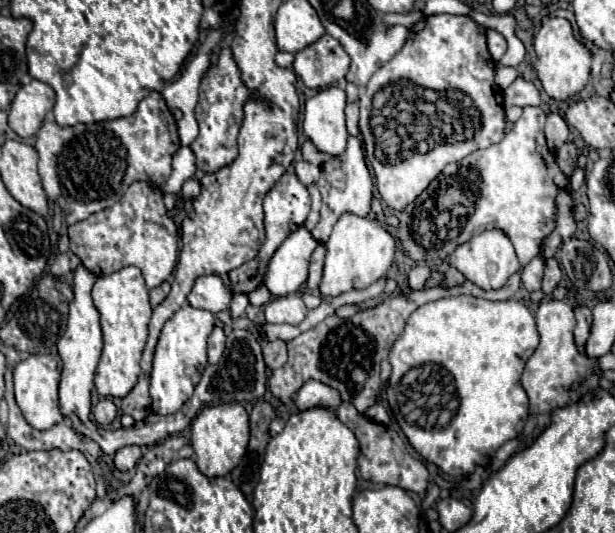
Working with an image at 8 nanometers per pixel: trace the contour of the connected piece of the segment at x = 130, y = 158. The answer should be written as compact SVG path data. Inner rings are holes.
M151 92L129 118L61 128L45 120L37 132L39 174L47 196L65 210L67 224L81 222L91 214L113 206L137 180L165 184L171 176L171 158L179 150L175 118L163 96Z

